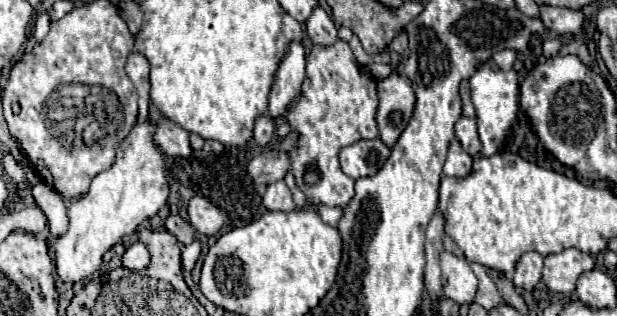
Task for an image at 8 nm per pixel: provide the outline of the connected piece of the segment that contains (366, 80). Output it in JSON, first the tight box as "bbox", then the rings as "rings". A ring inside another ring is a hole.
{"bbox":[286,40,378,208],"rings":[[[338,40],[328,48],[312,48],[306,62],[302,94],[286,114],[292,130],[298,132],[298,142],[290,150],[292,174],[310,204],[342,208],[352,200],[354,180],[342,172],[338,152],[358,140],[378,138],[376,108],[376,80],[360,70],[348,42]]]}

